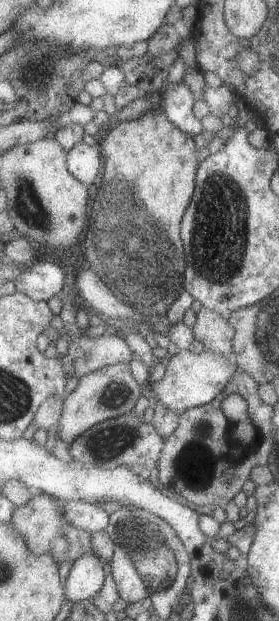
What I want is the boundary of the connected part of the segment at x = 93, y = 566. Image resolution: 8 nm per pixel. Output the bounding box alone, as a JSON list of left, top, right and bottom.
[65,554,106,603]

